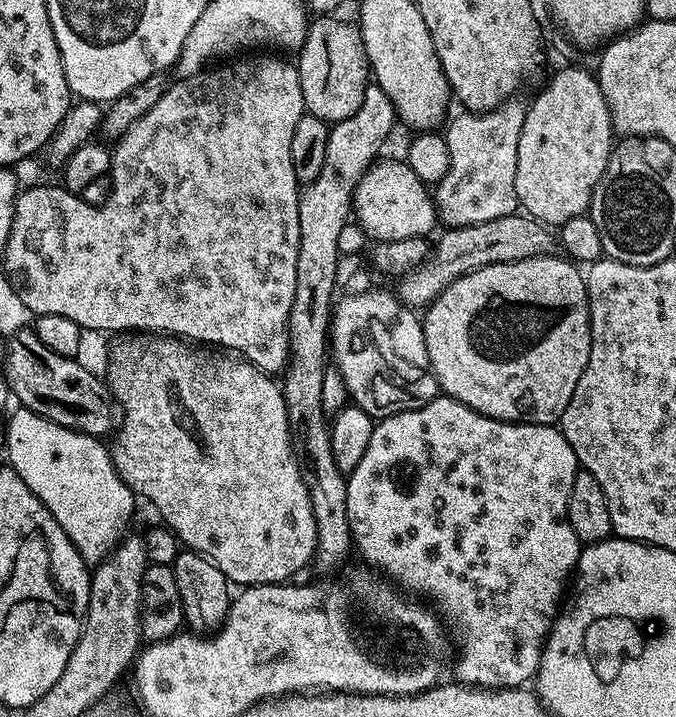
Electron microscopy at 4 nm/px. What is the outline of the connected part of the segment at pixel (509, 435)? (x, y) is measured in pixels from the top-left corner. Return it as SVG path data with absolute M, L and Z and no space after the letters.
M437 394L426 406L385 416L373 423L370 442L366 446L366 454L362 454L362 462L358 462L355 470L346 476L346 514L350 518L352 542L369 565L383 570L405 589L429 592L438 603L445 604L452 611L452 616L460 627L460 636L464 639L464 645L461 648L459 645L458 661L454 666L454 676L456 672L455 679L459 683L478 688L519 688L527 685L540 669L544 643L548 641L552 623L560 615L562 601L566 596L564 587L567 584L569 587L582 551L580 539L574 534L568 521L570 486L574 486L577 471L574 450L570 442L566 442L559 427L550 424L509 424L507 420L483 416L470 406L443 394Z

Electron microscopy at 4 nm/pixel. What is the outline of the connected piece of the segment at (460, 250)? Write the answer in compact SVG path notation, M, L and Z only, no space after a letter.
M513 214L494 218L481 224L462 224L449 227L431 245L428 256L417 268L399 277L395 295L405 308L427 309L458 278L478 271L482 266L518 262L526 258L543 256L549 251L547 227L541 226L527 214Z

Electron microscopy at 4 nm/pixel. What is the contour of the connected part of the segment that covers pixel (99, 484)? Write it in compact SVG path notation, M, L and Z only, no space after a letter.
M17 407L15 411L7 417L7 463L30 486L34 498L54 514L85 564L95 566L108 559L129 531L132 507L138 503L116 468L109 445L107 448L105 441L95 436L58 426L58 422L50 422L28 408Z

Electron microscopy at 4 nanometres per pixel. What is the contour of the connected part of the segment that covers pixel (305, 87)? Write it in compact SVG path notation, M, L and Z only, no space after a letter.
M331 14L321 15L307 25L305 42L298 49L298 67L302 82L302 98L306 112L327 121L329 125L337 124L339 120L350 118L358 106L362 106L364 91L370 86L370 69L360 30L356 24L338 22Z

